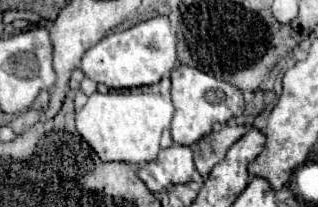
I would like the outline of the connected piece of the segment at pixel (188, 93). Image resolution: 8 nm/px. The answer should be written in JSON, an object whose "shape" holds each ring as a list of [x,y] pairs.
{"shape":[[[183,64],[171,70],[171,98],[175,106],[175,114],[171,120],[171,136],[173,142],[185,146],[195,144],[199,138],[211,132],[213,124],[227,122],[243,108],[243,94],[235,86]]]}

